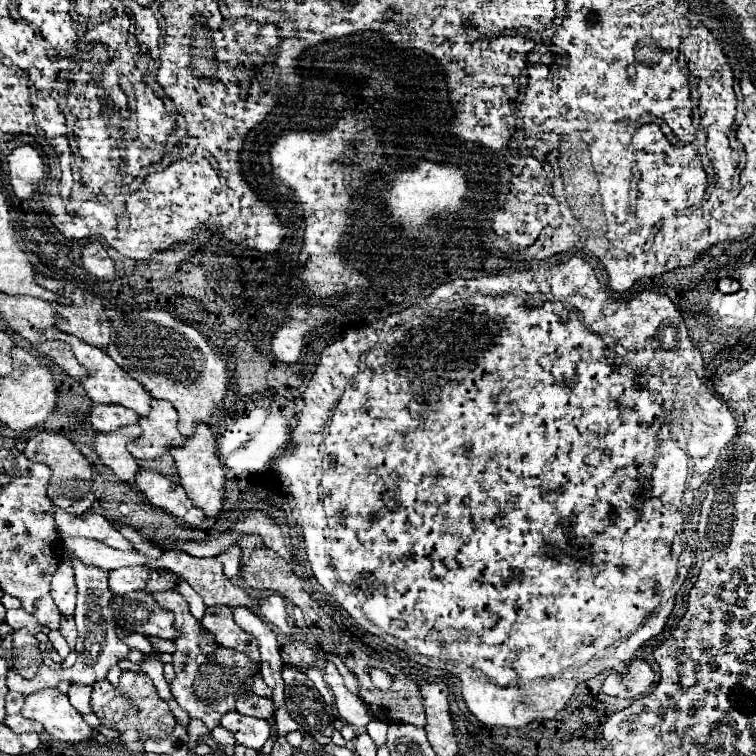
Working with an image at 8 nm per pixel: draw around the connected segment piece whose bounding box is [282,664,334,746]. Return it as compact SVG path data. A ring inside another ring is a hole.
M284 664L282 678L286 686L286 706L290 716L300 722L316 742L320 742L322 746L328 744L334 730L332 708L322 700L320 692L302 670Z

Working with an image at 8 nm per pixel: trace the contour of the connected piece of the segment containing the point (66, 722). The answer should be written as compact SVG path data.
M44 688L44 690L38 690L38 692L28 694L24 698L22 716L40 722L50 736L54 736L58 740L64 740L64 742L82 742L82 740L88 740L90 738L90 726L72 708L72 704L68 702L68 696L66 694L60 694L56 688Z

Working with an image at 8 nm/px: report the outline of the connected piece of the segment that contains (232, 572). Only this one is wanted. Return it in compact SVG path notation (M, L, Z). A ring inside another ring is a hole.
M232 544L226 552L218 554L218 560L222 562L224 574L226 574L230 580L240 574L240 548L238 548L238 544Z

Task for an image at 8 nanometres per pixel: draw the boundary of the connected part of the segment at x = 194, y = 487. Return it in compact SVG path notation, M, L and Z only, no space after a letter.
M196 424L196 432L184 440L180 446L172 446L170 454L176 462L180 484L184 486L186 494L192 498L192 502L202 508L208 516L216 516L222 510L224 500L224 470L220 466L220 460L216 456L216 440L208 428L208 424Z

